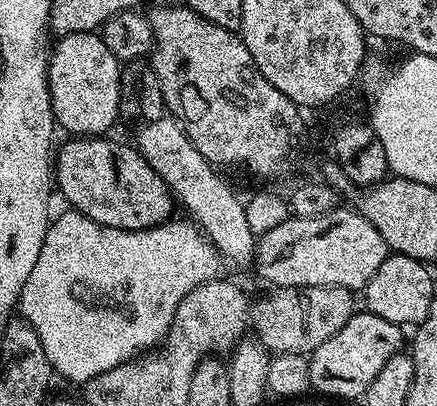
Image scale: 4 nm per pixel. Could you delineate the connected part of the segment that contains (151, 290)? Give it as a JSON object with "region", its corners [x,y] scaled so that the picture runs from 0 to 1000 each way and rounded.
{"region":[[[149,520],[121,537],[114,557],[105,562],[101,599],[92,608],[92,628],[73,658],[73,677],[55,697],[50,722],[41,729],[39,759],[46,764],[46,781],[62,791],[92,830],[92,847],[101,855],[101,869],[108,877],[110,894],[121,916],[135,929],[153,929],[160,938],[181,938],[195,943],[206,931],[256,914],[256,904],[275,904],[286,889],[309,887],[327,865],[350,862],[368,852],[380,837],[380,820],[389,813],[394,786],[403,776],[403,756],[449,707],[458,707],[471,692],[487,692],[501,680],[499,672],[513,653],[510,635],[503,631],[487,599],[474,591],[474,581],[462,564],[435,539],[407,544],[391,539],[375,547],[373,554],[359,554],[346,564],[259,564],[238,559],[211,539],[201,539],[190,525],[176,520]]]}

